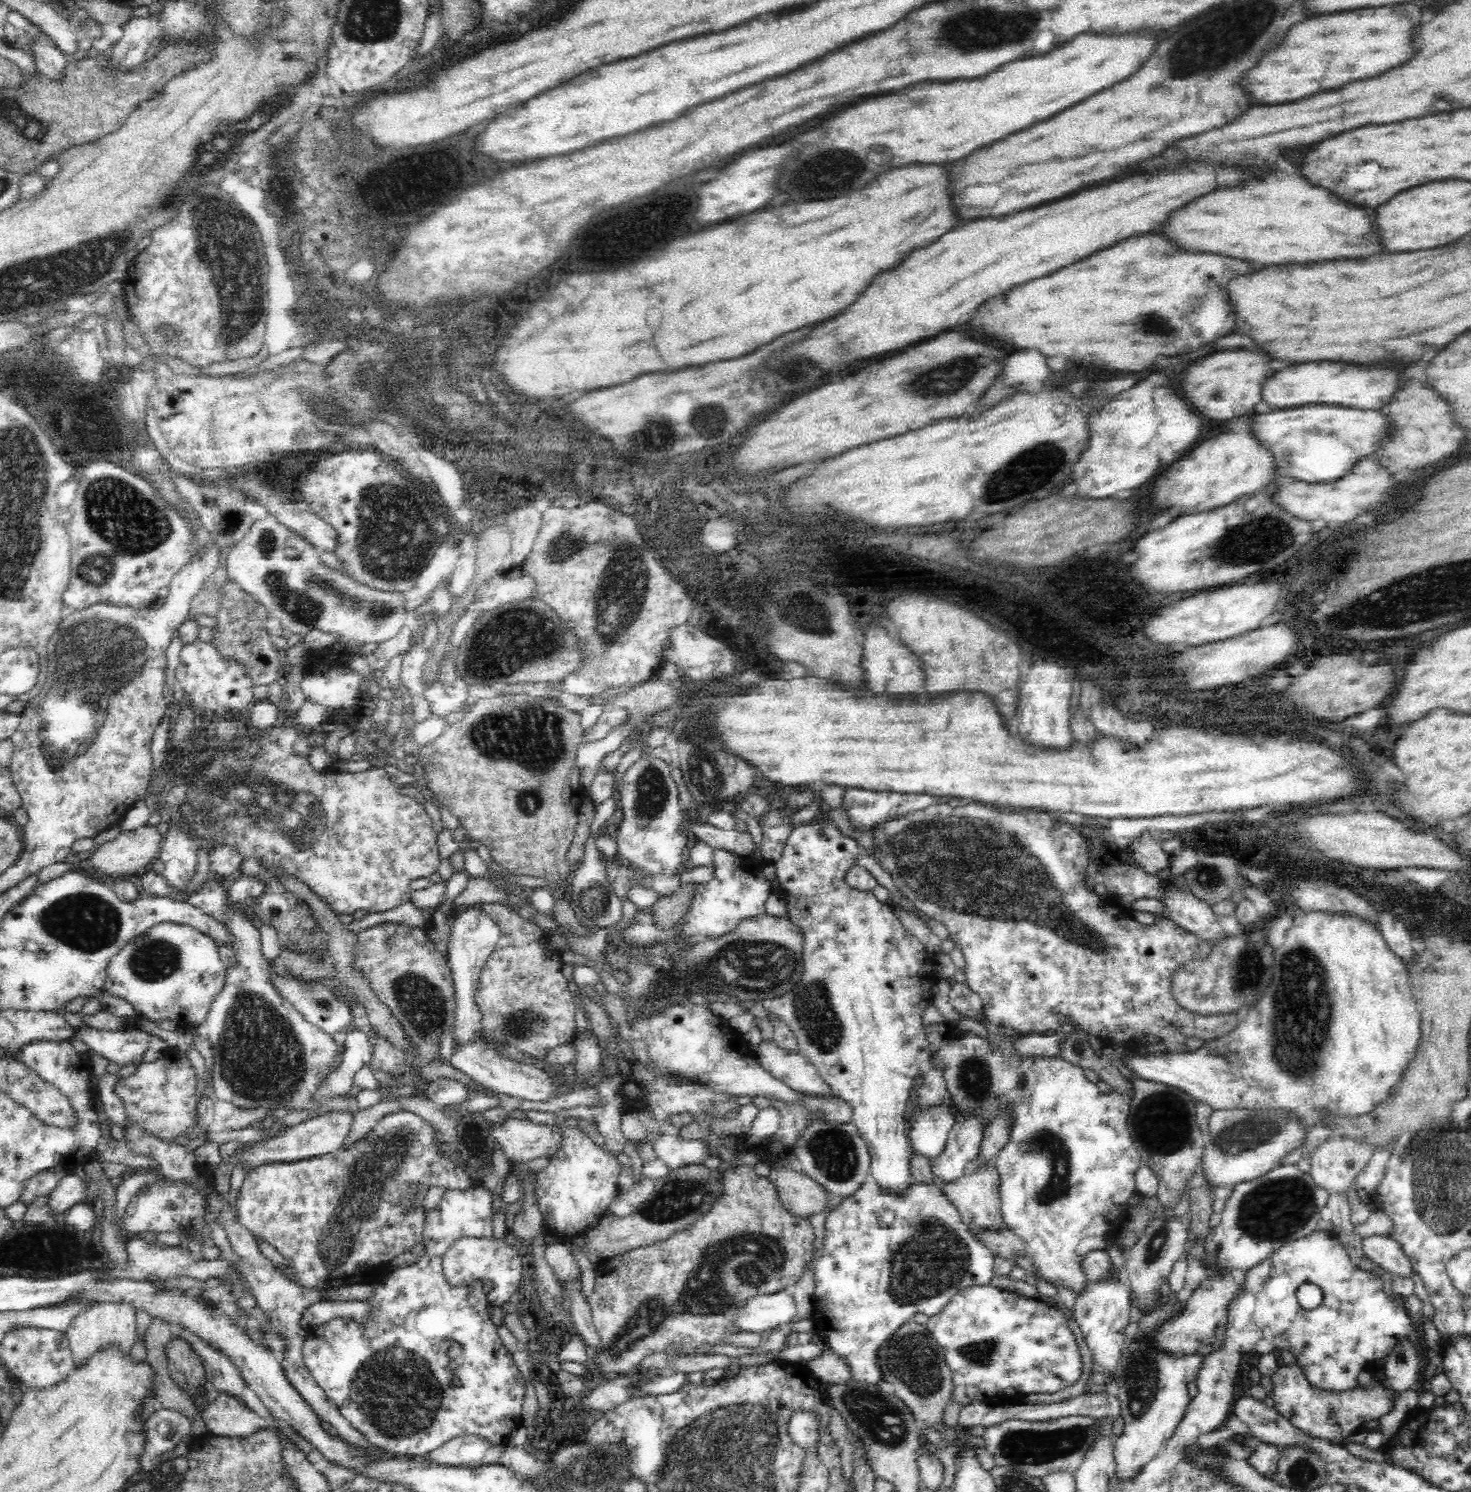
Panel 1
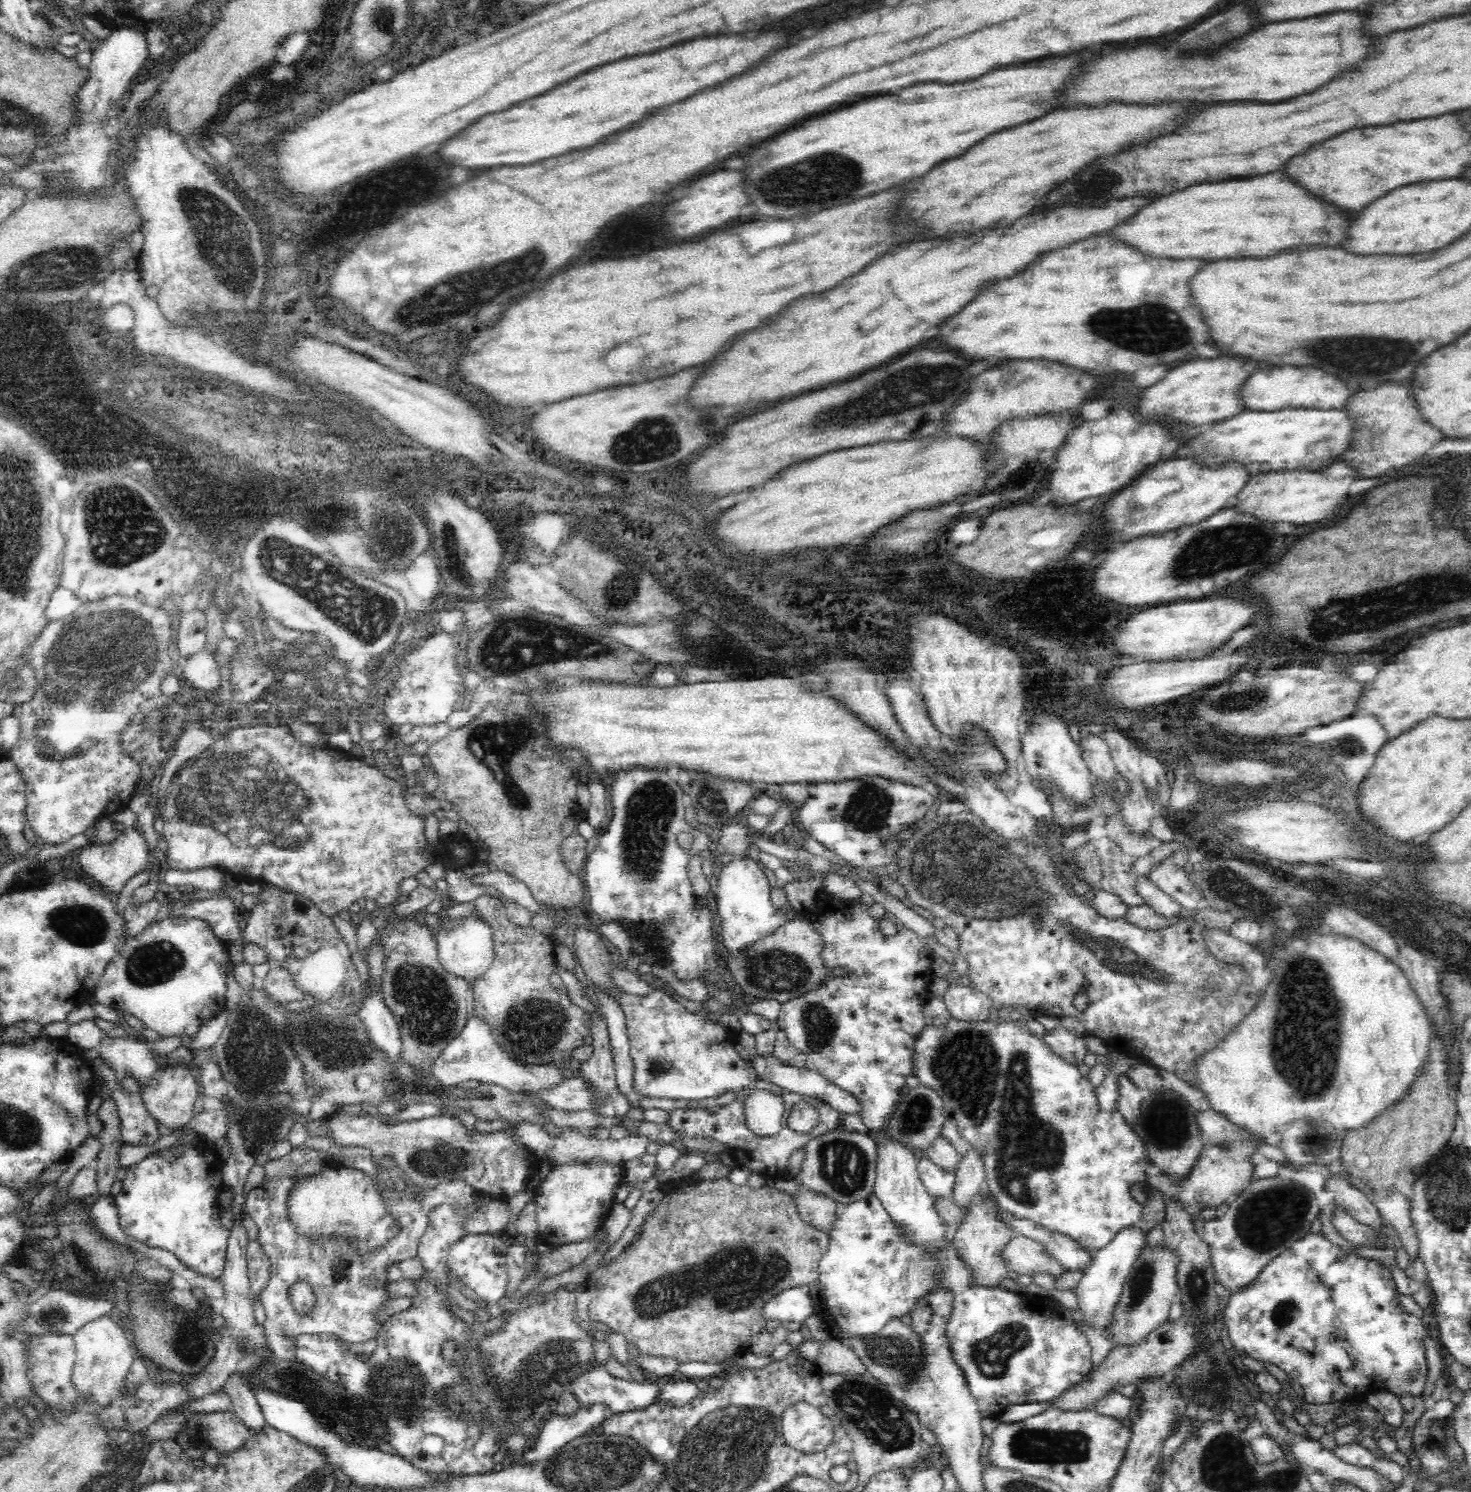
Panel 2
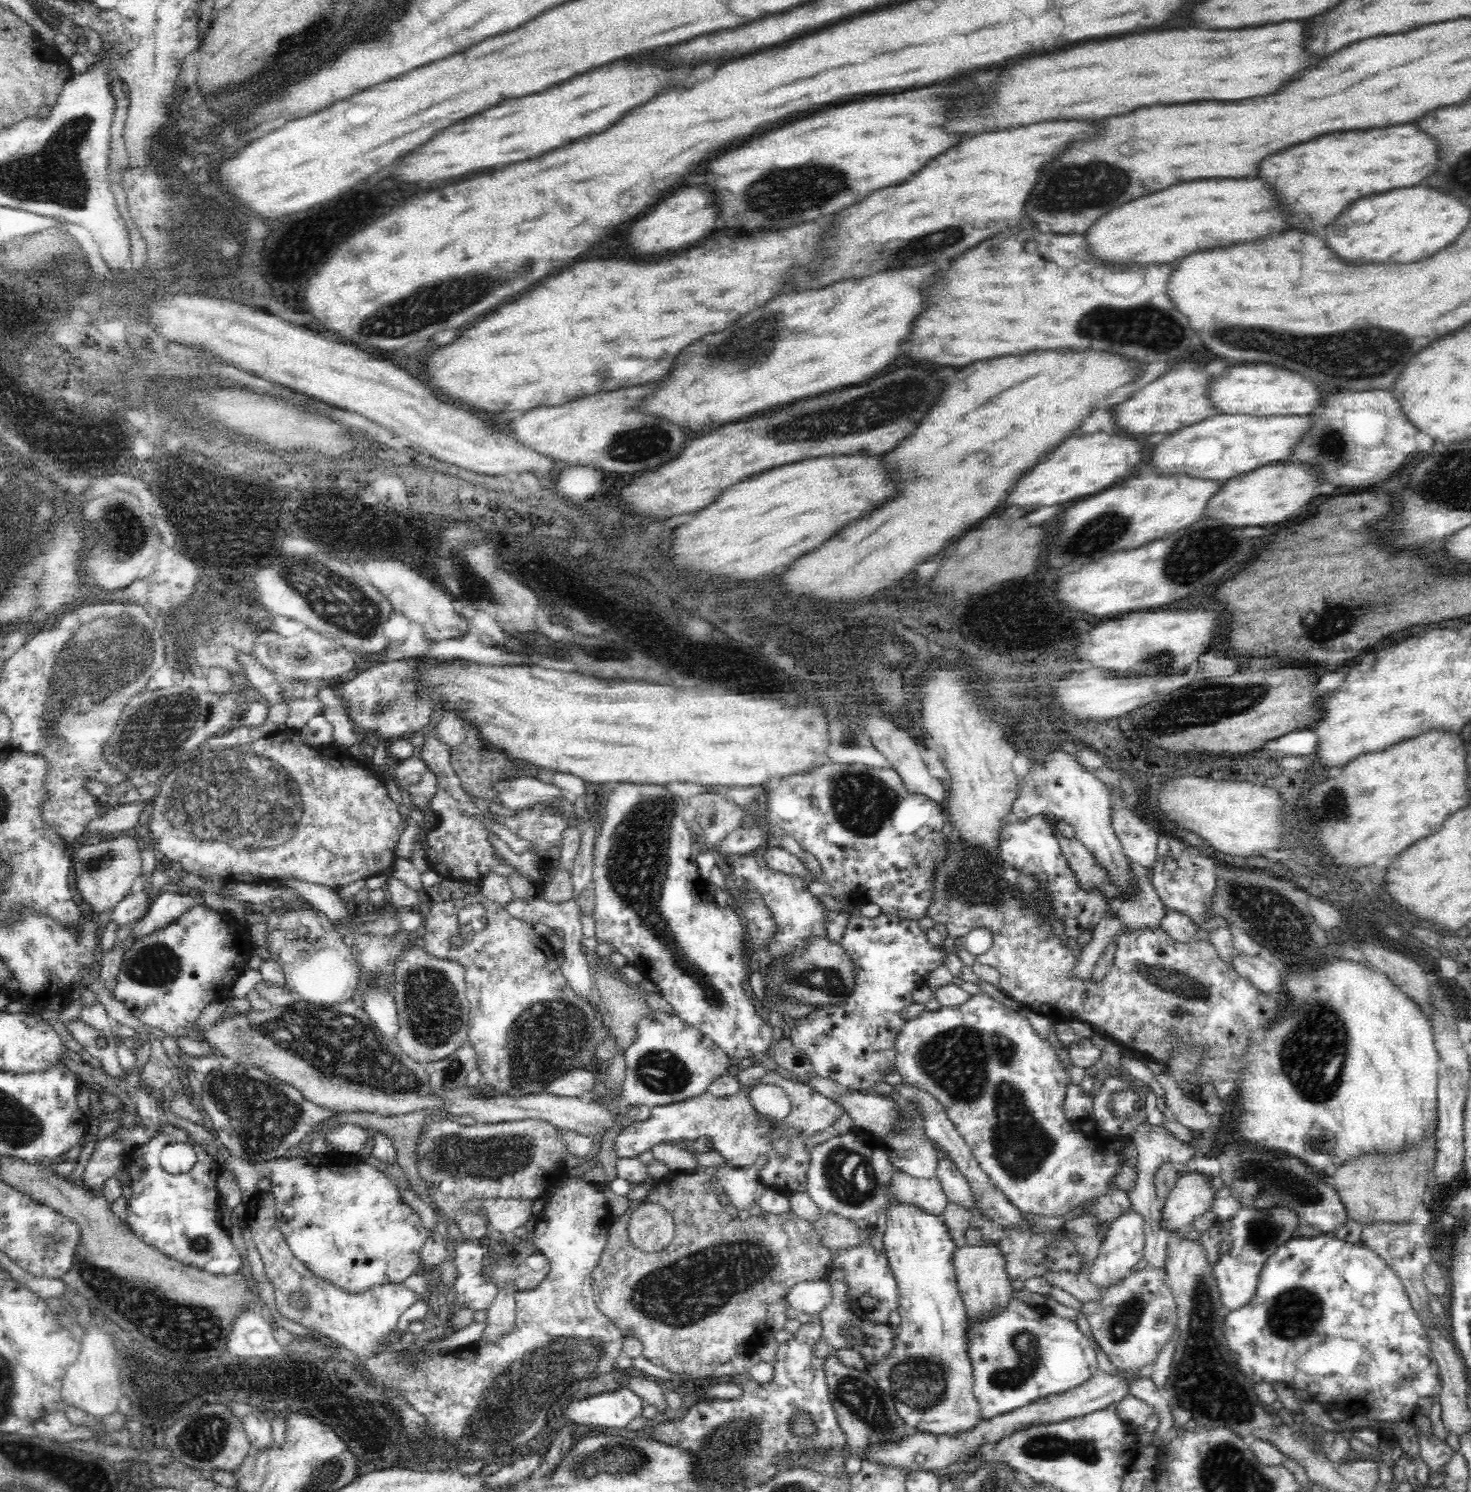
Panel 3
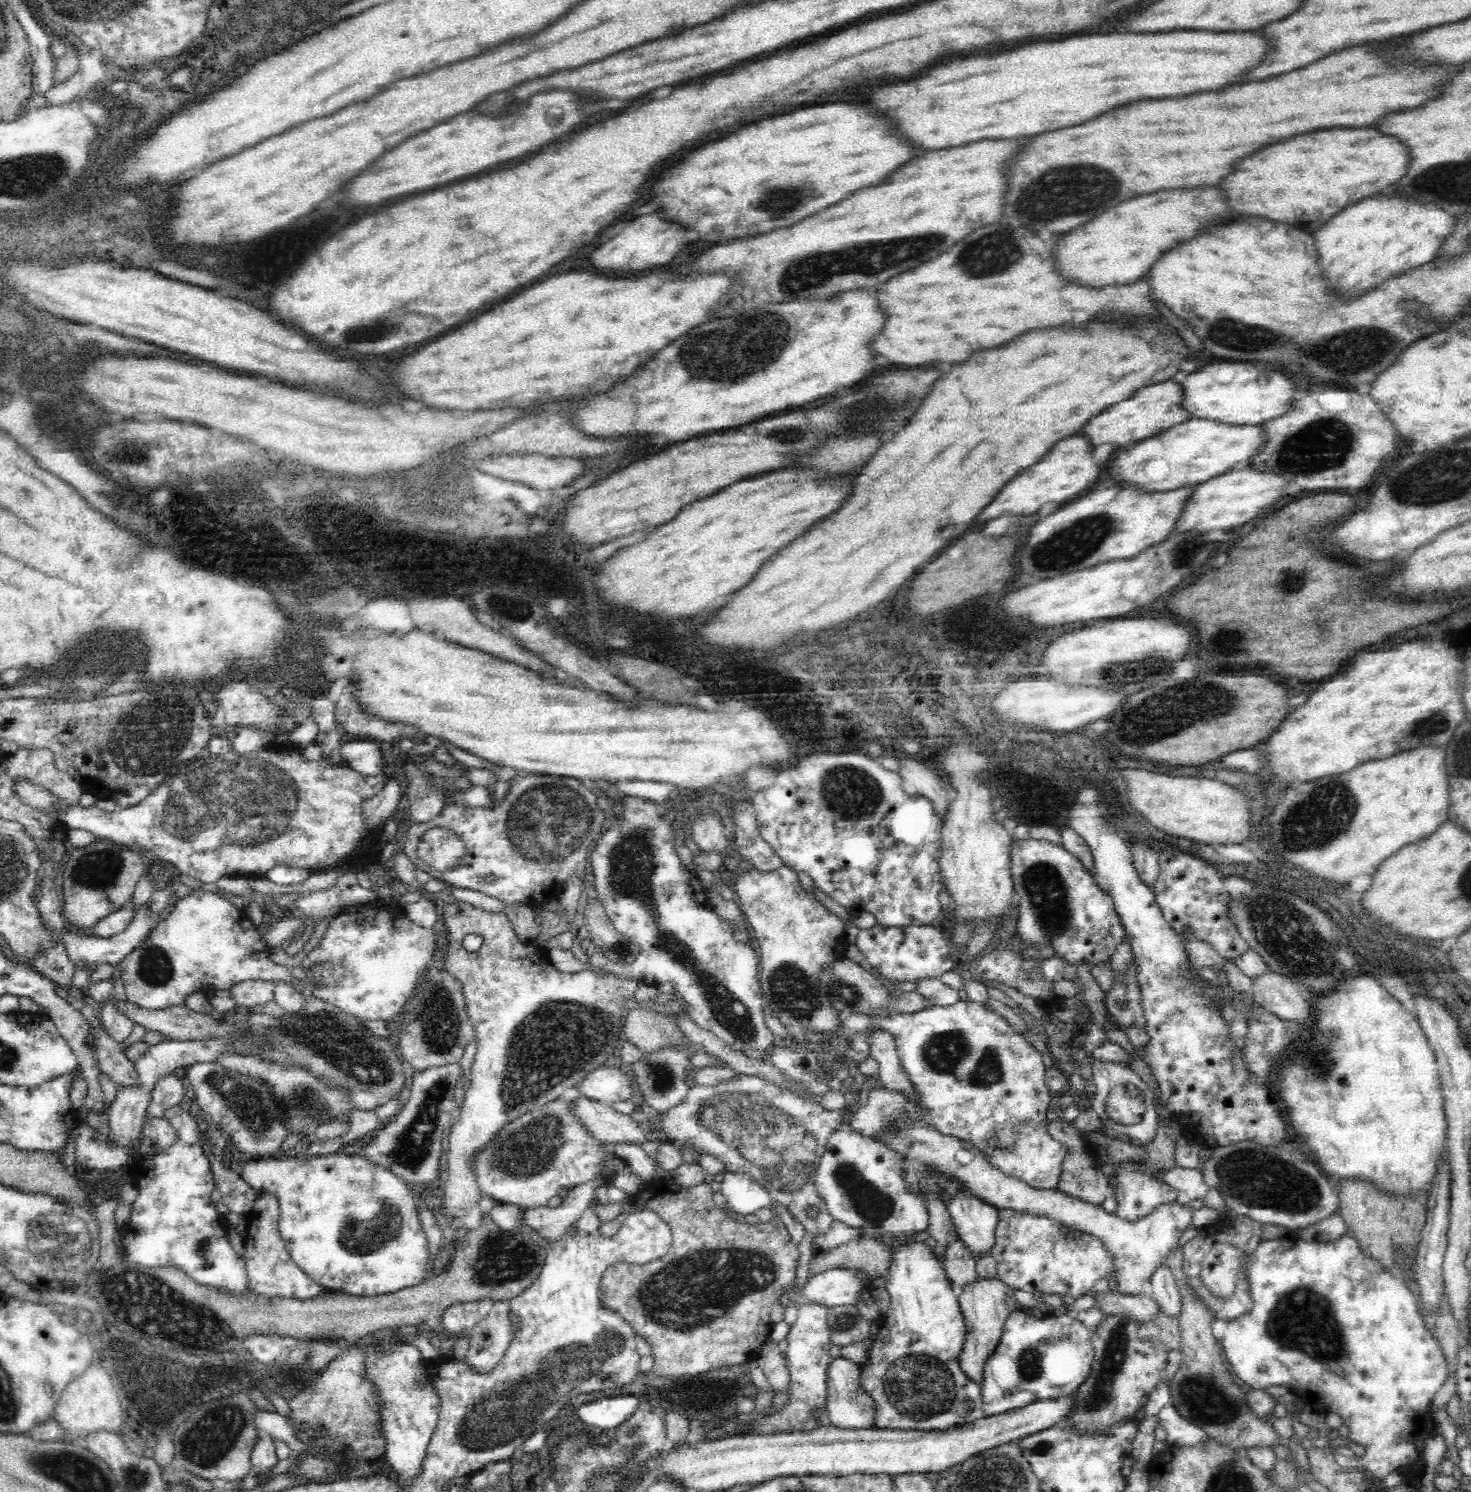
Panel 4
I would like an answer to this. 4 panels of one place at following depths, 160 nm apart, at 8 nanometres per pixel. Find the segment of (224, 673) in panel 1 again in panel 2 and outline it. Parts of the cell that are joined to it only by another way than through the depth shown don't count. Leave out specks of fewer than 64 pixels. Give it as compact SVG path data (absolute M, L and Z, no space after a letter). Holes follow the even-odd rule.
M206 648L188 657L183 662L186 663L186 666L184 666L184 676L186 676L196 688L206 690L206 692L208 692L208 690L217 692L218 688L221 686L220 670L218 670L218 662L206 651Z

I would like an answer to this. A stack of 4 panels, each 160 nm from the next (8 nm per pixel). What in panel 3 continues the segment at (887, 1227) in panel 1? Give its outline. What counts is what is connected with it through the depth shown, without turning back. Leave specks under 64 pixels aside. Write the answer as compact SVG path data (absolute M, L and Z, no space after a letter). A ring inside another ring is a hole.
M870 1246L850 1247L840 1251L834 1258L836 1266L840 1266L846 1274L848 1282L848 1309L858 1318L872 1324L888 1324L888 1314L890 1310L898 1309L898 1288L896 1279L890 1271L888 1257L876 1254Z

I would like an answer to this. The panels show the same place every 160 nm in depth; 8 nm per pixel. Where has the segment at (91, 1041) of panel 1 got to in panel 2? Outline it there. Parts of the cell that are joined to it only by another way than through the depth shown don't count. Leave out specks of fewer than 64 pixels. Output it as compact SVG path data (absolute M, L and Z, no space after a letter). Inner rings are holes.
M131 1033L124 1037L110 1039L102 1037L100 1058L103 1058L120 1078L128 1074L136 1080L140 1091L146 1088L158 1065L152 1059L145 1040L138 1039Z

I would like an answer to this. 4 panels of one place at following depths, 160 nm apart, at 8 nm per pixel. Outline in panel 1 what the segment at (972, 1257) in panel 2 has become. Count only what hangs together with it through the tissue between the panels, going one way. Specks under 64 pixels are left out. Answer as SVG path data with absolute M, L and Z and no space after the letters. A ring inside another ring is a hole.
M993 1163L982 1165L975 1171L967 1171L954 1181L954 1184L945 1184L944 1186L945 1196L961 1214L961 1221L977 1242L982 1243L980 1242L982 1234L992 1234L992 1232L1007 1229L1001 1212L999 1173Z

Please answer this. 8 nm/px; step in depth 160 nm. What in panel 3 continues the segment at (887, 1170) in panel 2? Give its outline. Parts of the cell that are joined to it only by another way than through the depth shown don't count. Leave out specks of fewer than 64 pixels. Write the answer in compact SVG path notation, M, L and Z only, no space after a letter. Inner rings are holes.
M892 1200L890 1206L890 1214L888 1214L888 1226L883 1226L883 1236L880 1236L880 1241L886 1252L890 1252L890 1260L894 1260L894 1272L898 1272L898 1280L902 1280L902 1304L898 1306L898 1314L900 1314L900 1323L896 1326L890 1325L894 1331L894 1338L892 1338L892 1350L888 1350L888 1356L880 1362L874 1362L867 1366L867 1372L872 1379L876 1381L878 1387L892 1397L894 1401L894 1409L898 1413L898 1417L906 1423L906 1428L909 1433L914 1432L930 1432L932 1435L950 1435L958 1436L961 1432L970 1431L982 1419L981 1408L975 1394L973 1393L973 1367L969 1354L967 1354L967 1328L969 1322L967 1321L967 1314L965 1304L959 1296L957 1288L957 1276L955 1275L955 1266L953 1265L953 1252L955 1249L954 1242L950 1239L949 1232L946 1226L938 1220L938 1215L927 1214L922 1209L915 1208L915 1206L898 1206Z

